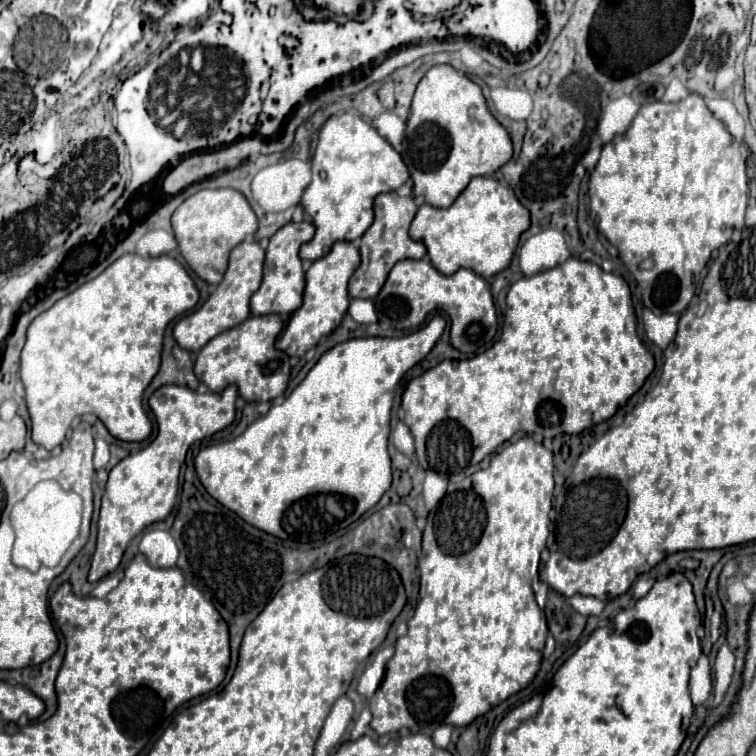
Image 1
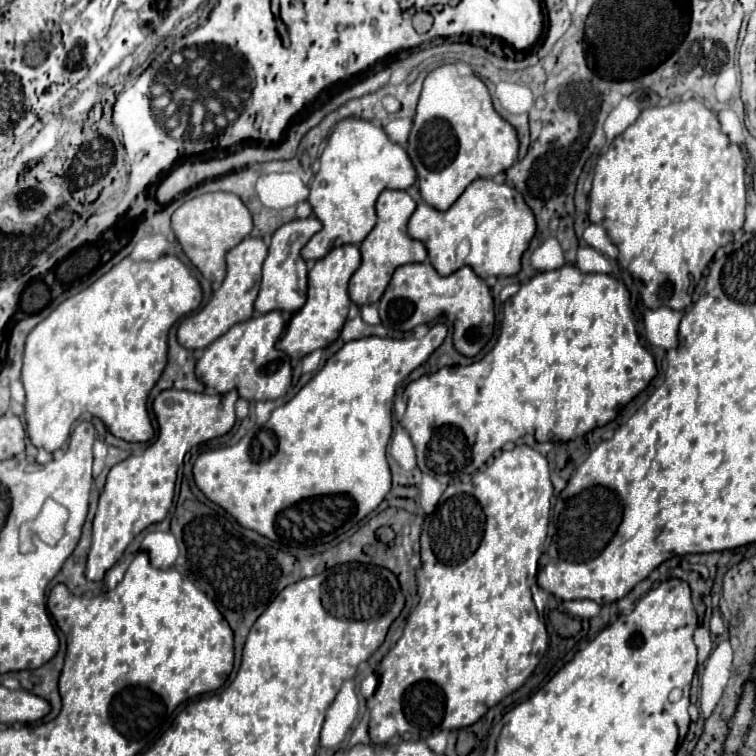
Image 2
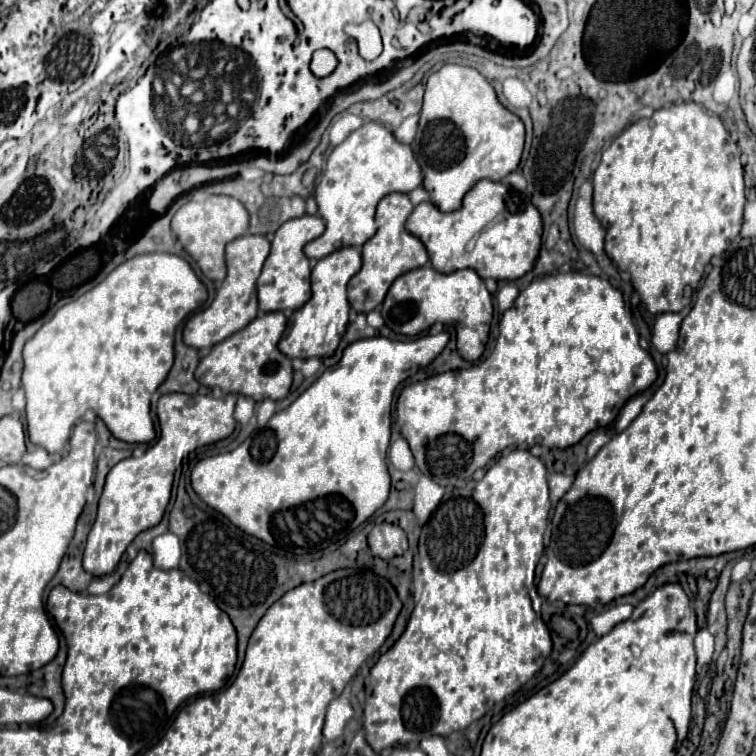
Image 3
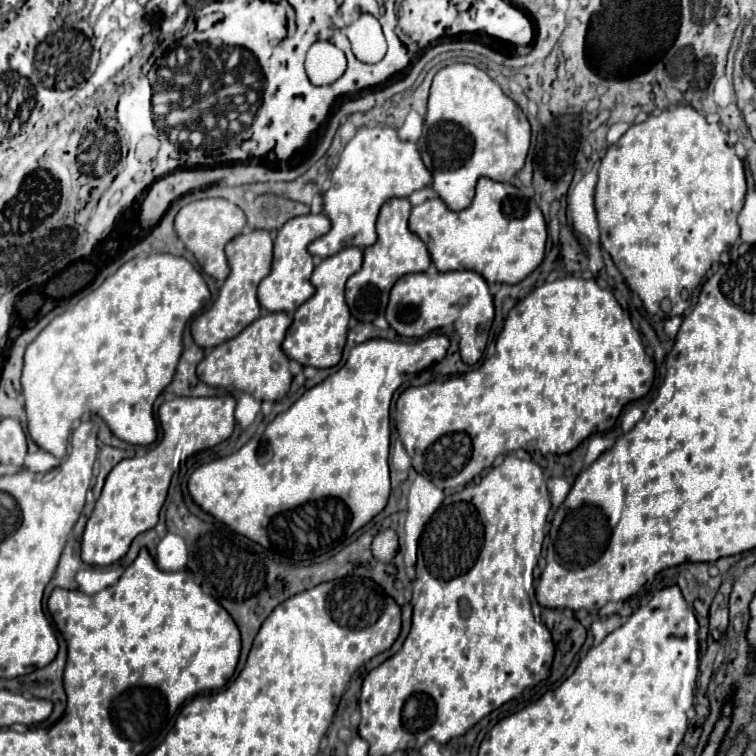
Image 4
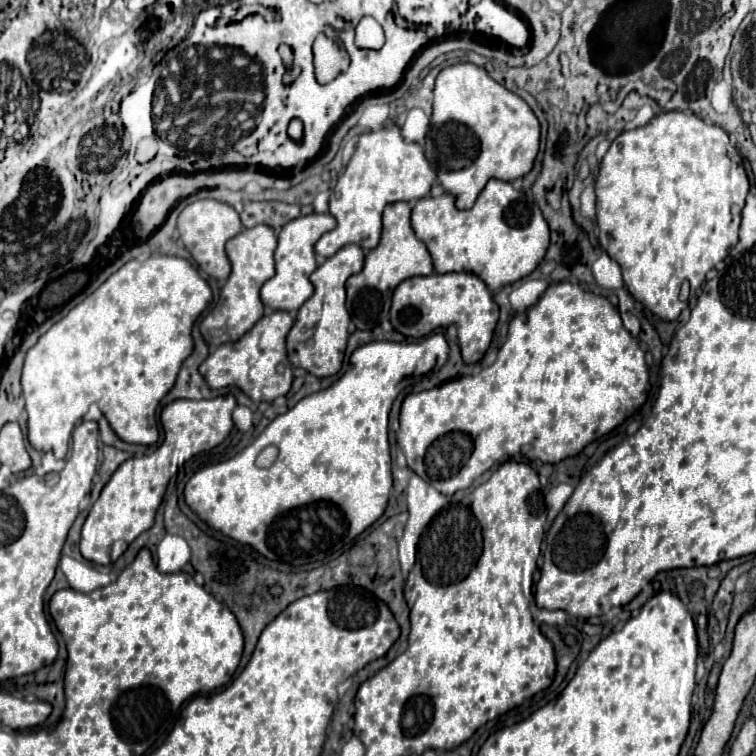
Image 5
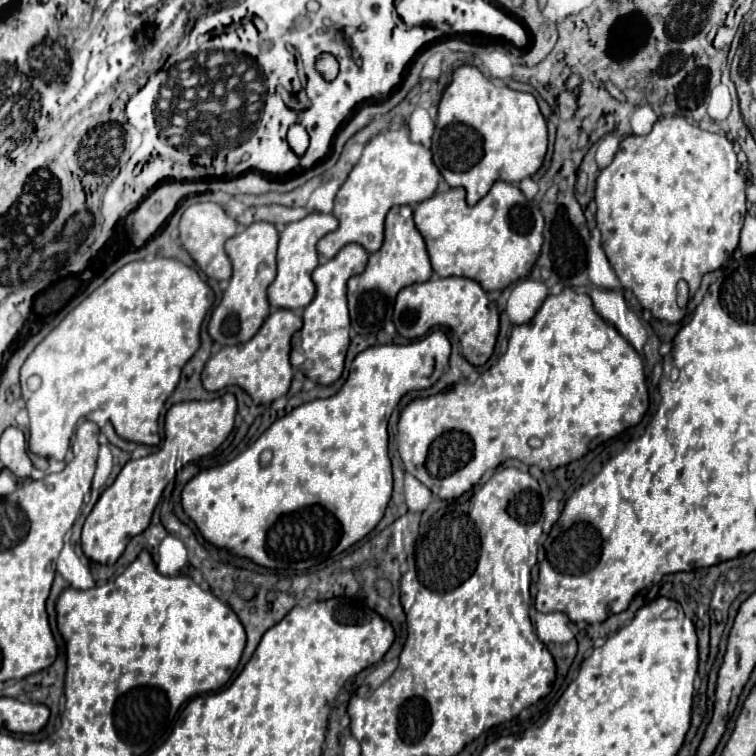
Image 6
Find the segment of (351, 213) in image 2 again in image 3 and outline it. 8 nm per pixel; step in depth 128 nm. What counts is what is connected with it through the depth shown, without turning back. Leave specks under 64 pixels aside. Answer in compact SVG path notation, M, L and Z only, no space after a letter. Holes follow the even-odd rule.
M364 122L328 154L320 184L314 188L318 214L324 218L326 230L320 238L304 246L304 254L320 260L342 246L360 248L376 232L374 212L380 198L392 192L412 192L420 184L422 172L412 148L408 144L400 144L382 124Z

